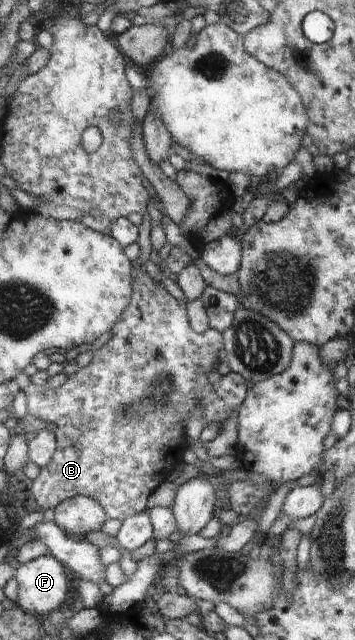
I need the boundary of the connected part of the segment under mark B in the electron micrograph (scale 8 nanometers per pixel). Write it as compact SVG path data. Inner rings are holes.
M135 259L131 285L130 307L122 320L111 329L111 339L93 353L89 365L79 368L55 389L33 383L22 389L27 398L27 411L57 427L54 432L57 447L51 461L26 488L43 512L54 510L62 501L75 496L91 497L101 504L107 518L119 521L145 511L151 493L164 487L167 475L183 463L183 454L188 449L185 427L190 411L200 405L204 428L214 424L221 431L223 423L242 407L249 395L246 378L231 371L217 373L215 391L217 351L223 347L224 337L211 328L199 334L190 325L186 303L173 298L162 283L153 281L140 259Z

